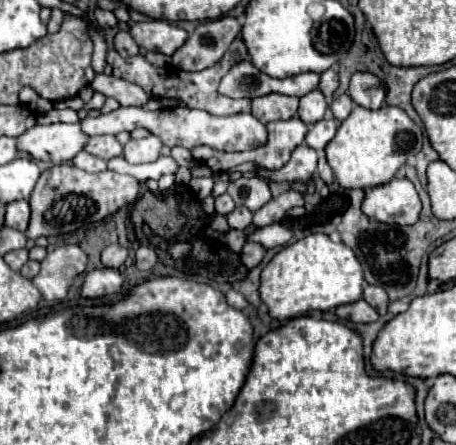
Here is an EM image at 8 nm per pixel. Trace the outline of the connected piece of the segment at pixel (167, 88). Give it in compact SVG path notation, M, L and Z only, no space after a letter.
M240 35L232 41L230 49L224 53L224 57L216 65L212 65L204 71L196 71L196 73L186 73L186 71L180 71L180 69L174 69L174 67L168 67L164 71L162 67L154 67L152 63L148 63L142 55L122 57L114 49L108 51L108 55L106 55L108 65L112 65L112 75L114 77L126 79L126 81L142 87L150 97L154 97L154 99L172 97L172 99L178 99L182 105L186 105L190 109L204 109L204 111L208 111L212 115L218 115L218 117L228 117L228 115L236 115L236 113L250 113L252 99L228 99L228 97L222 97L216 91L218 81L222 79L222 75L226 75L230 71L230 67L234 67L236 63L246 61L246 59L248 59L248 49L246 49Z

